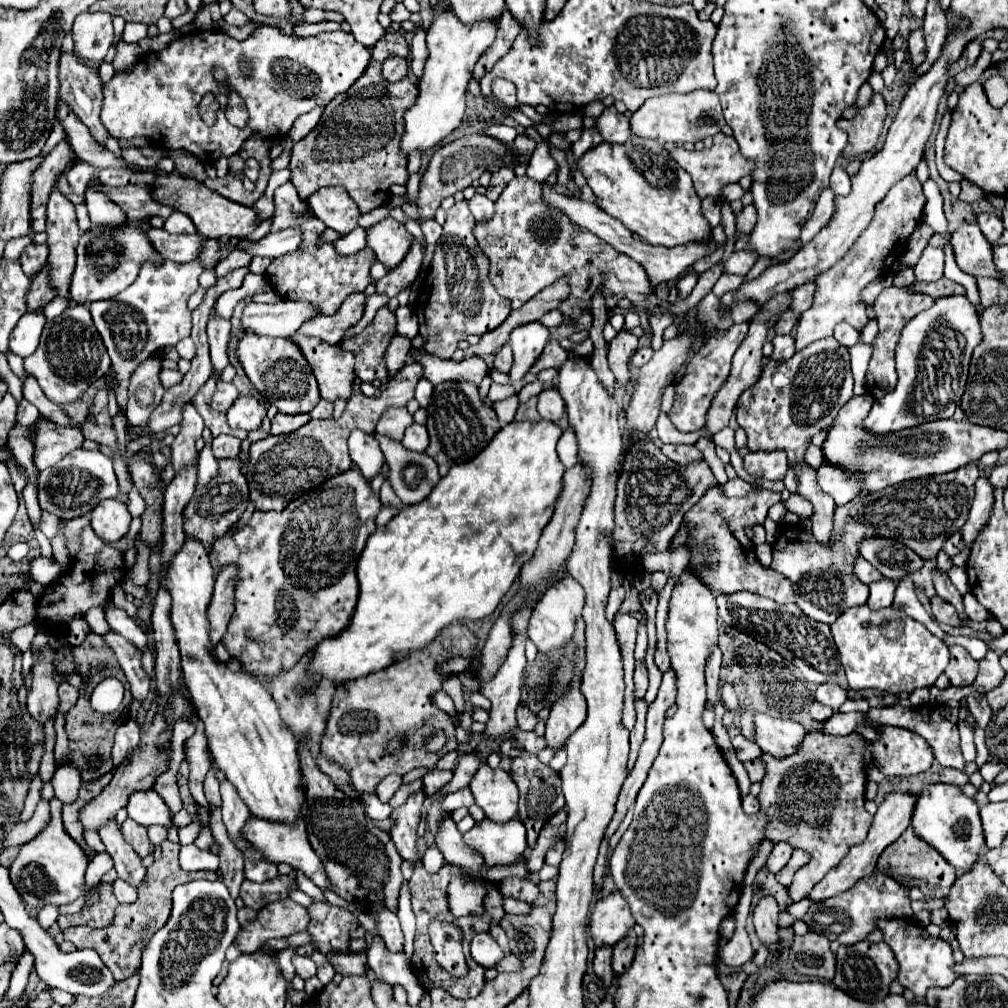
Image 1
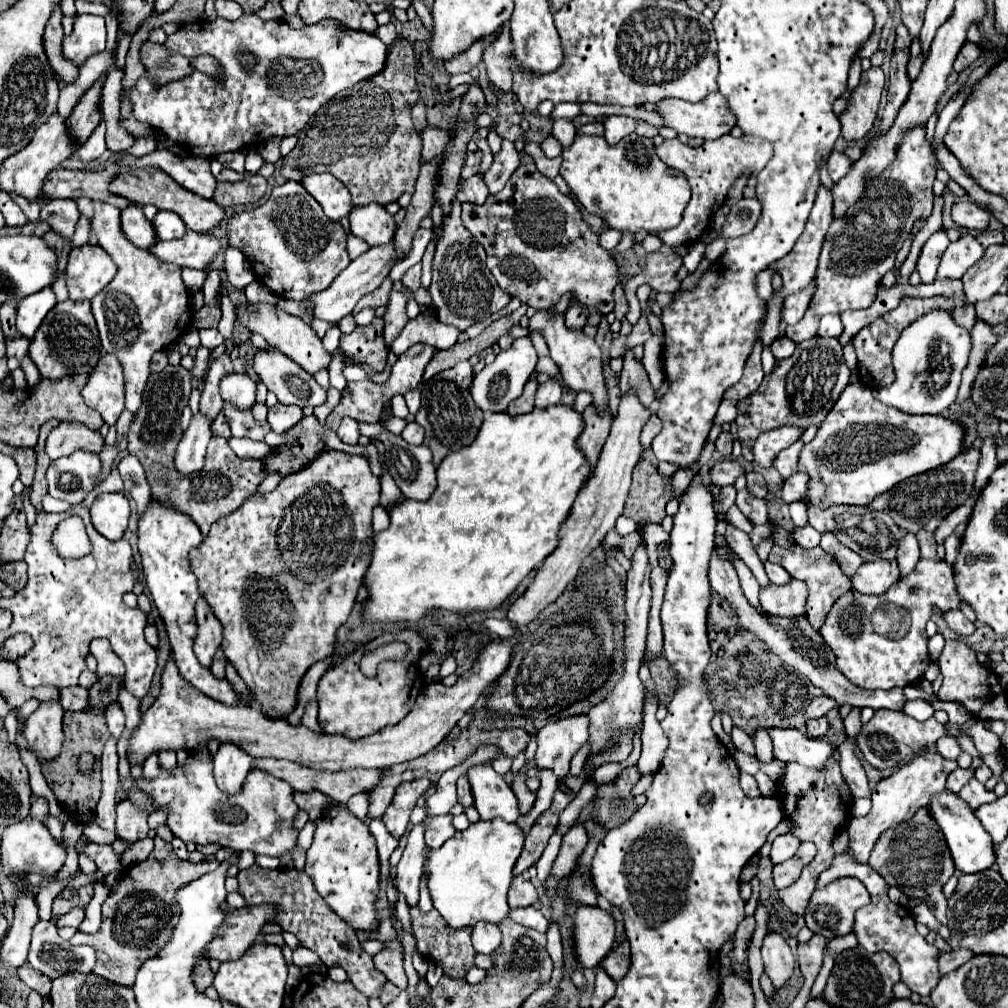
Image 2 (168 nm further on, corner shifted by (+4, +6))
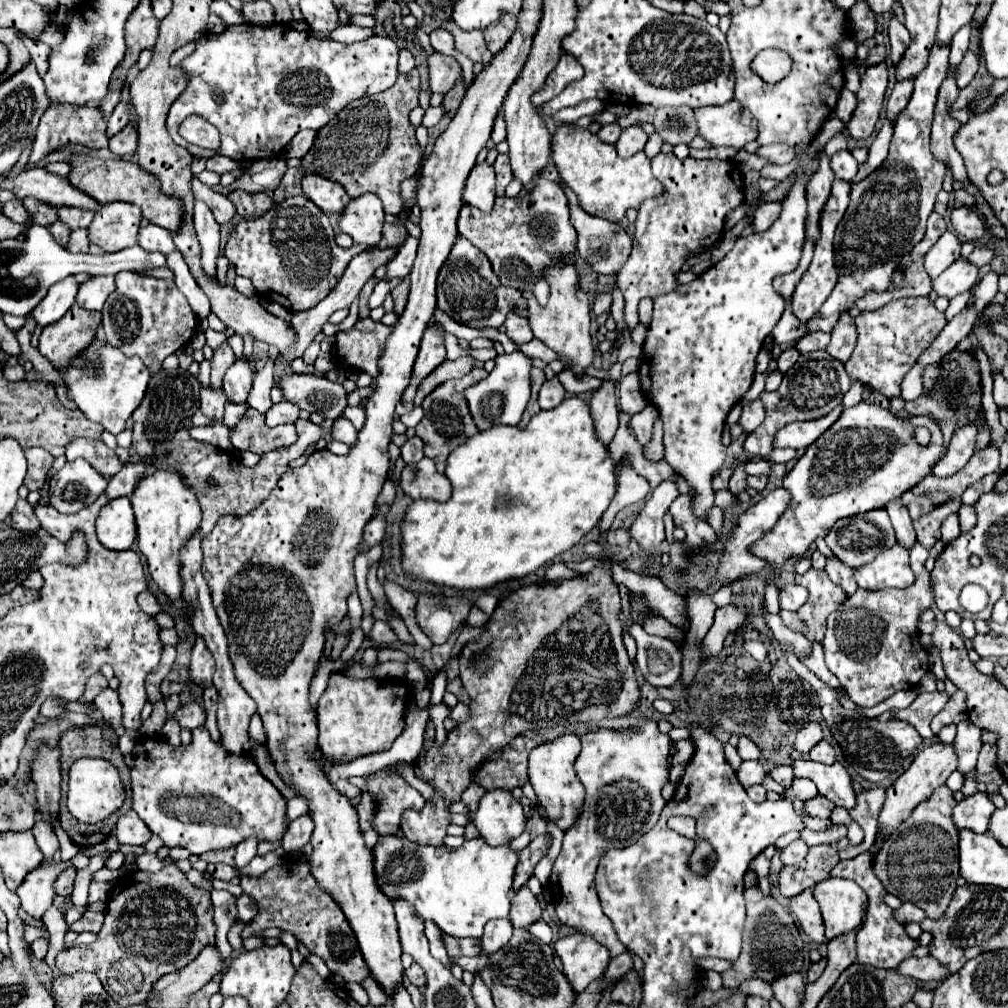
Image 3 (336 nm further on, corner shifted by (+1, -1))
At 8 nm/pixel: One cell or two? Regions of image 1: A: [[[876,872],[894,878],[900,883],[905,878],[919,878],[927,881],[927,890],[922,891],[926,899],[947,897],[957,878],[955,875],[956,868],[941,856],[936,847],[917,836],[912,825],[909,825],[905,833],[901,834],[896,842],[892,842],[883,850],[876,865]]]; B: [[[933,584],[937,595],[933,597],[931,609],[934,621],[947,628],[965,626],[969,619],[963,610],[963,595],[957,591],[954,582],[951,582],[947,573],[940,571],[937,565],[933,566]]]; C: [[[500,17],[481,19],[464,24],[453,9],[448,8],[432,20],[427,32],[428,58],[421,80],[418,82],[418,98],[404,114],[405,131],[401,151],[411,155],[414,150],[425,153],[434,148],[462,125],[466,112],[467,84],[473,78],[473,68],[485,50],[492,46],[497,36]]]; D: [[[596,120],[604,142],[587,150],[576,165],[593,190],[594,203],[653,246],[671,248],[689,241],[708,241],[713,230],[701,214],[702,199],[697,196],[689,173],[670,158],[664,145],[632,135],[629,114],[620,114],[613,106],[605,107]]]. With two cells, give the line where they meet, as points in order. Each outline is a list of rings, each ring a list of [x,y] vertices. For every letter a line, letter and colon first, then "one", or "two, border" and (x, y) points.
A: one
B: two, border (936, 596), (940, 596), (948, 601), (959, 617), (966, 623)
C: one
D: two, border (632, 135), (622, 143), (604, 142)

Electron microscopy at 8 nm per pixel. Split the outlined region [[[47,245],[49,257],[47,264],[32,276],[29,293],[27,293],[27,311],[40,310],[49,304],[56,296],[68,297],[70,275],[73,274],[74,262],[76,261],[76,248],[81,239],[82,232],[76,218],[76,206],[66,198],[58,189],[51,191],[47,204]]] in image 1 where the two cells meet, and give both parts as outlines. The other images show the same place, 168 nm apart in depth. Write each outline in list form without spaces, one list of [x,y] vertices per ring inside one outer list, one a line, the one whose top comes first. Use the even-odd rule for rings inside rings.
[[[58,189],[51,191],[47,204],[47,245],[49,246],[49,257],[47,260],[51,285],[56,289],[56,296],[68,297],[70,286],[70,275],[73,274],[74,262],[76,261],[76,248],[81,239],[82,232],[76,218],[76,206],[66,198]]]
[[[46,264],[32,276],[29,293],[27,293],[27,311],[40,310],[56,297],[56,289],[51,285],[51,276]]]

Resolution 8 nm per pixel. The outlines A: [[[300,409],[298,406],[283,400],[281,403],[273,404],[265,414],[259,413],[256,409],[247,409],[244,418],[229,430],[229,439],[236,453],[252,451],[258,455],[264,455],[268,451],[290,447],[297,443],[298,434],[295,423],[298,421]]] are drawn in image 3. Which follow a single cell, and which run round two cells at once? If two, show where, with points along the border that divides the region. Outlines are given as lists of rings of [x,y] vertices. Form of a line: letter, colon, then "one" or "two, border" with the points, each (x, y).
A: two, border (265, 414), (264, 421), (269, 427), (275, 427), (282, 423), (294, 424)

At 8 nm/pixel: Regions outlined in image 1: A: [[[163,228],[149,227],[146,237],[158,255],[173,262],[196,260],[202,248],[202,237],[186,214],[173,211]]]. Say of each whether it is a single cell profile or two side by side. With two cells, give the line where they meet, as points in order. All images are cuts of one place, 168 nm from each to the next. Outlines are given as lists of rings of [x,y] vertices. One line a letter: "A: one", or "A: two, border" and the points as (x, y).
A: two, border (163, 228), (171, 234), (196, 233)

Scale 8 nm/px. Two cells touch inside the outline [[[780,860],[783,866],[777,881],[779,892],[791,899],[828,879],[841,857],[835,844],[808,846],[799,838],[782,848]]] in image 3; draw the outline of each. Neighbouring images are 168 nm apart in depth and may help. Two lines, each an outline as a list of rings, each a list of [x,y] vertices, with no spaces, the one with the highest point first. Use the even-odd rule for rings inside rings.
[[[802,838],[792,841],[787,847],[781,850],[780,860],[783,866],[792,866],[801,863],[806,857],[809,846]]]
[[[835,844],[809,846],[808,853],[801,863],[782,866],[777,881],[779,892],[788,899],[800,895],[802,891],[828,879],[832,868],[840,861],[839,850]]]

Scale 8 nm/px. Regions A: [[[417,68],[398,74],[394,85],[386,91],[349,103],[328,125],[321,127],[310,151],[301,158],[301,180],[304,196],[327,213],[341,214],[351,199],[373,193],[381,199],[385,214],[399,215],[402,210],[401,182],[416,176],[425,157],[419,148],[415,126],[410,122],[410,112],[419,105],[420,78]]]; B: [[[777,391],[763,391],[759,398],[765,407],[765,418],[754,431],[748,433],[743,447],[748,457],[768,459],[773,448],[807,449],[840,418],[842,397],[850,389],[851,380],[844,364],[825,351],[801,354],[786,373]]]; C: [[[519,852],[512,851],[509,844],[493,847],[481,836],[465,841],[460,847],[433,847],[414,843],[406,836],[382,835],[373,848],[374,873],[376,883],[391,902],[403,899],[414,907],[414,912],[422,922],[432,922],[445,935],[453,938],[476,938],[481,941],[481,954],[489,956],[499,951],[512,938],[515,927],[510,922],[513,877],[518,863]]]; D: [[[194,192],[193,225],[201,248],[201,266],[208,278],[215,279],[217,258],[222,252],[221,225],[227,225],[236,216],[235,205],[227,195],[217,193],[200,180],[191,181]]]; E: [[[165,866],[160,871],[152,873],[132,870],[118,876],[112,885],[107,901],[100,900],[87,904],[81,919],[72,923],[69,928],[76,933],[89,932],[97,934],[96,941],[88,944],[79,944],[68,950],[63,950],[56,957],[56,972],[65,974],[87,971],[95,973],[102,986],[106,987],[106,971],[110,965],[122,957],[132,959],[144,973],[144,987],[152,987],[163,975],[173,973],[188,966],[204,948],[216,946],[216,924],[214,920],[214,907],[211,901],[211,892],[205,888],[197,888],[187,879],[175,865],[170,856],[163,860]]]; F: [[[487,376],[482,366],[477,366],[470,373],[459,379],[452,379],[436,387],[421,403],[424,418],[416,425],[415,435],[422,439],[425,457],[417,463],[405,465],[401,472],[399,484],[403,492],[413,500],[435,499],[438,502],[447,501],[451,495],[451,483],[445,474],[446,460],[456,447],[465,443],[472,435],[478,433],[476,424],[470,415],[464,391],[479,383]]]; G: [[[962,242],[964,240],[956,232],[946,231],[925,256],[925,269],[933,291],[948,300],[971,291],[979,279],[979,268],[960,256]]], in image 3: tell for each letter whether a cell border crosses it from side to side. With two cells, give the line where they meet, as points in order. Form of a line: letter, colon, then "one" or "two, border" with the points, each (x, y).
A: two, border (303, 174), (320, 174), (325, 178), (335, 180), (351, 198)
B: two, border (842, 405), (839, 404), (819, 418), (789, 422), (775, 434), (772, 439), (773, 447)
C: two, border (508, 918), (492, 918), (483, 927), (480, 939)
D: two, border (195, 200), (201, 200), (220, 225)
E: two, border (106, 901), (106, 912), (97, 934)
F: two, border (425, 457), (427, 456), (435, 467), (444, 474)
G: two, border (960, 257), (945, 269), (931, 280)

